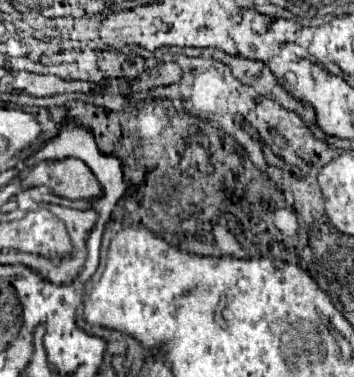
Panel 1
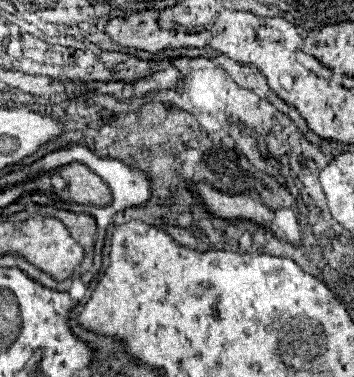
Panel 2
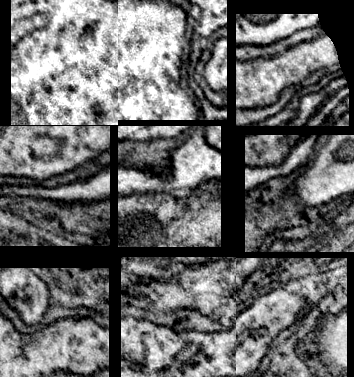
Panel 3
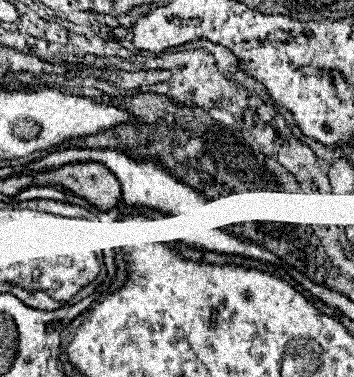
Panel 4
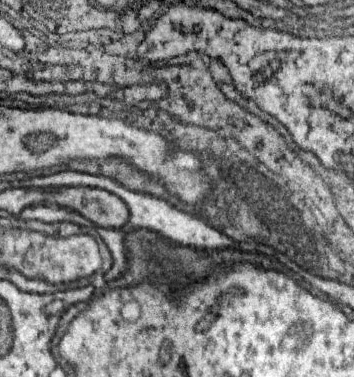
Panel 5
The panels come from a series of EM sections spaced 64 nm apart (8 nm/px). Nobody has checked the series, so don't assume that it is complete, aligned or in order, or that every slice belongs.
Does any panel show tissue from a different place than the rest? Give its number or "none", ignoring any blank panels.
none

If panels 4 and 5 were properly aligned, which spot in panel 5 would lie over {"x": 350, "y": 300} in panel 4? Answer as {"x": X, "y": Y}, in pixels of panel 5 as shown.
{"x": 349, "y": 283}

